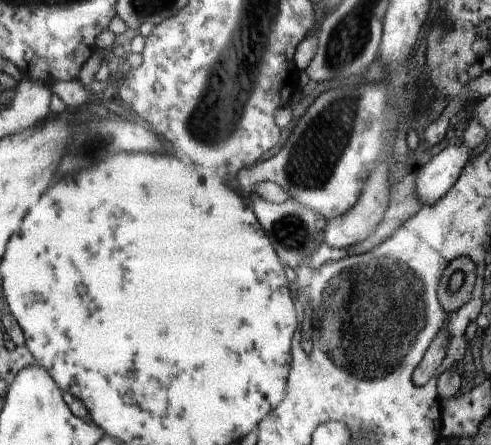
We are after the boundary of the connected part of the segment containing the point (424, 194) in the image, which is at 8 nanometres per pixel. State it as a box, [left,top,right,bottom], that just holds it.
[416,144,470,205]

